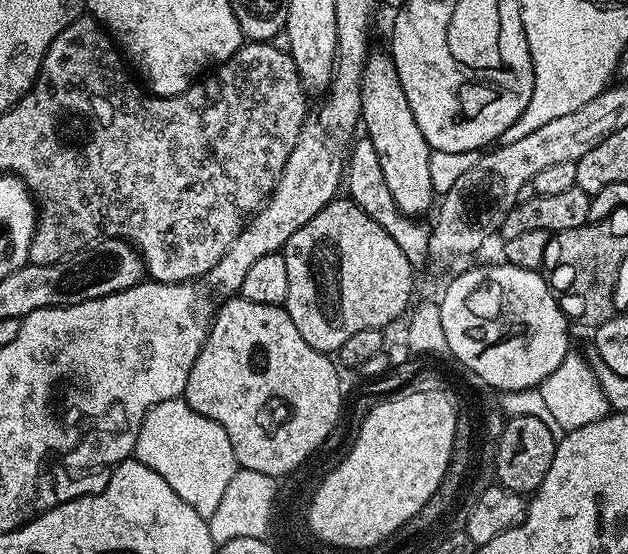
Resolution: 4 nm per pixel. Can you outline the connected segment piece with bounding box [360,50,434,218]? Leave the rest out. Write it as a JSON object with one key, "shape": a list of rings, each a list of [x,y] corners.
{"shape":[[[369,51],[368,61],[362,70],[362,106],[360,118],[366,138],[378,150],[378,162],[382,162],[382,178],[386,178],[386,186],[390,190],[390,198],[402,210],[404,216],[423,217],[423,212],[434,204],[434,193],[430,186],[430,154],[426,138],[422,138],[422,130],[418,130],[418,122],[414,122],[414,110],[410,110],[410,102],[406,102],[406,90],[402,90],[402,78],[398,78],[398,70],[394,66],[391,55],[387,51]]]}

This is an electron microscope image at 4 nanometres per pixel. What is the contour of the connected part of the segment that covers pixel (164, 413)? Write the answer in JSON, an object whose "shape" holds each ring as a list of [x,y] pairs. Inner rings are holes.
{"shape":[[[183,398],[158,402],[149,410],[138,430],[134,456],[146,466],[150,466],[154,474],[162,477],[170,486],[170,490],[174,490],[174,494],[182,498],[182,502],[194,506],[194,510],[198,510],[198,514],[205,518],[212,516],[214,510],[218,510],[218,504],[222,502],[222,494],[226,494],[226,486],[230,486],[230,480],[238,470],[234,446],[230,446],[230,438],[226,438],[226,430],[222,430],[218,422],[198,414],[198,410],[191,408]]]}

